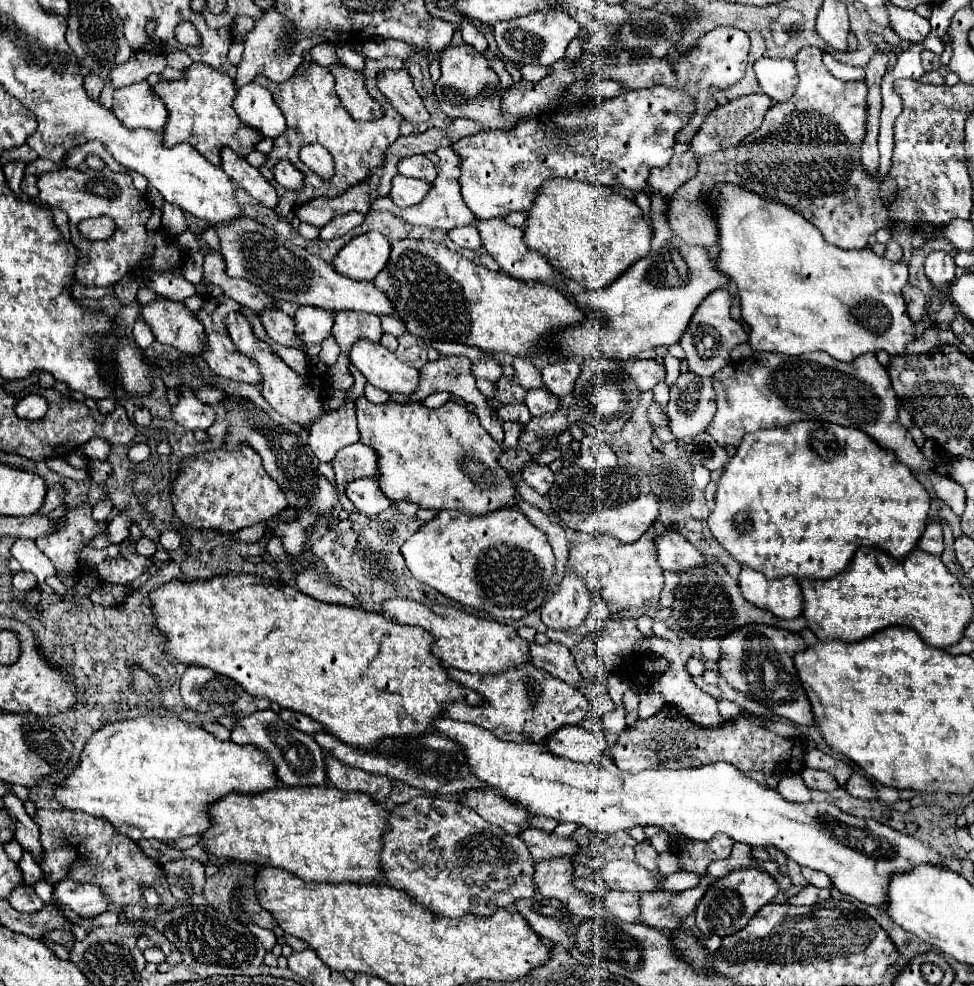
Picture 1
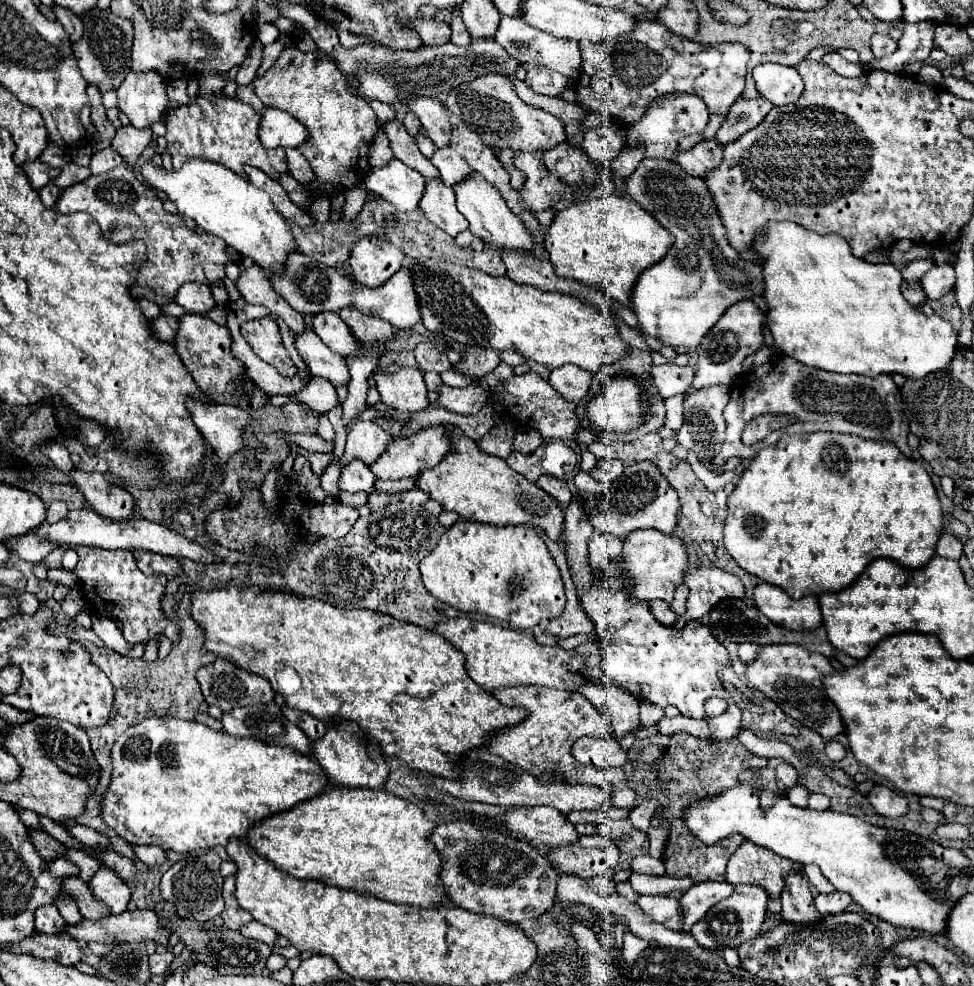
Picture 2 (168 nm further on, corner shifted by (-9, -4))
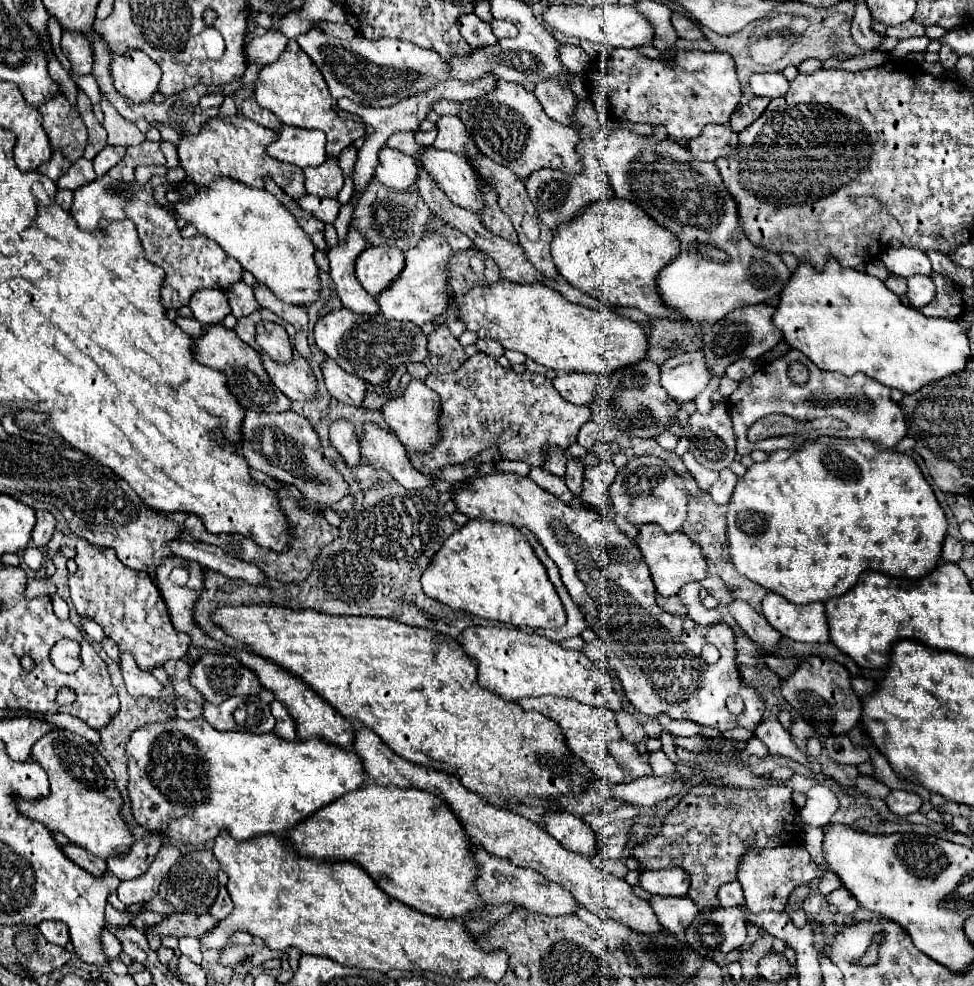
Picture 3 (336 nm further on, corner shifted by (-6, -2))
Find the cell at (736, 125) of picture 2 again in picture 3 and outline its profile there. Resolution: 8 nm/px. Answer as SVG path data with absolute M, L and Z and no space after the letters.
M755 96L749 104L739 106L739 108L735 110L735 114L731 116L729 126L731 126L735 132L741 132L743 128L747 128L749 124L753 124L753 122L765 112L767 104L769 104L767 98L757 98L757 96Z

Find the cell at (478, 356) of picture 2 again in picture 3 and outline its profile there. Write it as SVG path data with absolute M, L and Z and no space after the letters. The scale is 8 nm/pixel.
M479 338L479 340L477 340L477 348L479 348L481 352L493 356L493 358L499 358L499 356L503 354L503 350L505 350L497 340L487 340L487 338Z

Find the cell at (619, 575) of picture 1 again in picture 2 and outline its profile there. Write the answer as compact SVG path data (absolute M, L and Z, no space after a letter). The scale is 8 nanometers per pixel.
M634 530L624 538L624 550L618 556L618 566L622 568L624 576L624 592L640 602L664 600L672 602L676 586L682 584L684 568L686 568L686 548L678 536L666 536L658 530Z

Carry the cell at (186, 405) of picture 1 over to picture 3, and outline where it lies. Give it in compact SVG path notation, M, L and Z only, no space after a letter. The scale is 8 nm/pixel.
M247 412L243 420L243 444L241 454L251 464L251 468L263 474L299 488L305 500L317 504L321 510L333 506L343 496L349 494L347 480L335 470L333 462L323 456L321 440L313 430L311 422L297 412L281 414L257 414Z

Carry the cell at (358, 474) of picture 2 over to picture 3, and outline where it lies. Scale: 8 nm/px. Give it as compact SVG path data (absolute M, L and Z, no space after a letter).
M345 418L333 422L331 428L329 428L329 438L331 438L331 444L345 458L345 462L347 462L349 468L353 468L353 466L359 464L361 452L359 452L359 438L357 438L353 422L349 422Z

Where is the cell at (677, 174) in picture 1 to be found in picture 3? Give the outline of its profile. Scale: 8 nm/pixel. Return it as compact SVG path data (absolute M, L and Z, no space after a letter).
M707 126L703 128L701 136L689 142L689 150L695 154L697 160L713 162L721 156L727 156L739 144L737 132L731 126Z

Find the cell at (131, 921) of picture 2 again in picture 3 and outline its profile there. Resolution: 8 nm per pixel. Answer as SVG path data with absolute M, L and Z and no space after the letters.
M171 914L167 916L167 920L163 920L161 924L153 926L151 930L157 934L157 936L165 936L165 934L171 934L175 938L181 938L181 936L195 936L195 938L201 938L205 936L207 932L211 932L211 928L215 928L215 924L219 924L219 920L211 914Z

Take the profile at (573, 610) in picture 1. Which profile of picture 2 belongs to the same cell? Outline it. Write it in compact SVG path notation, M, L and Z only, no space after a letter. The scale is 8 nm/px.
M572 500L572 504L566 508L564 518L564 548L568 556L568 566L572 572L572 580L576 584L578 596L586 590L590 590L592 584L592 572L588 564L588 538L594 532L594 528L588 524L586 512L580 508L578 500Z

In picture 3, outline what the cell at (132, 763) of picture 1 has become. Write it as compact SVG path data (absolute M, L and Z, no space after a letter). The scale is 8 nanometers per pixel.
M173 718L163 724L147 724L137 728L127 742L129 756L129 798L135 820L147 832L159 832L165 838L183 844L203 844L227 828L233 838L251 840L261 834L283 834L299 822L307 820L317 810L353 792L365 782L361 756L343 752L325 740L295 740L287 742L275 734L249 732L219 732L203 718L183 720Z

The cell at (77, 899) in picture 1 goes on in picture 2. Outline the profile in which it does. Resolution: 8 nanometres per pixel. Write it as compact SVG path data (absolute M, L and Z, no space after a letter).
M102 866L88 882L88 890L94 894L98 902L102 902L110 914L122 914L130 900L130 888L122 882L114 870Z

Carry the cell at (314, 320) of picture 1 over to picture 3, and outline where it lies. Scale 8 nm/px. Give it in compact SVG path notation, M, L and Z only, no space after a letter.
M347 308L331 310L315 324L315 342L343 370L371 386L385 386L391 370L407 364L409 358L411 362L423 362L429 356L427 336L417 324L387 320L383 314L359 316Z

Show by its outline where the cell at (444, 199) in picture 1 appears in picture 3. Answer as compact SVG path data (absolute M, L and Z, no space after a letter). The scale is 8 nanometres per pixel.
M397 132L397 134L391 134L391 138L387 140L387 146L389 148L395 148L395 150L401 150L401 152L411 154L411 156L417 158L417 154L421 150L421 144L417 144L413 136L415 136L413 132Z

